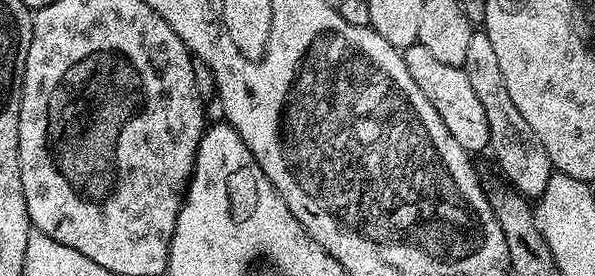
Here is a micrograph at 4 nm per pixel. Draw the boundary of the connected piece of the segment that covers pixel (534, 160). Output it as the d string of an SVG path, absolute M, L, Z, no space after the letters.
M474 30L464 68L467 81L471 81L479 102L483 104L483 114L487 116L489 130L489 147L497 158L502 173L520 194L533 201L540 199L543 189L547 189L547 183L555 173L553 162L551 157L547 157L547 149L543 149L543 141L539 141L535 129L527 125L527 120L520 115L515 101L511 101L511 93L507 93L507 85L503 83L503 72L499 69L495 48L491 46L491 37L487 37L484 30Z

